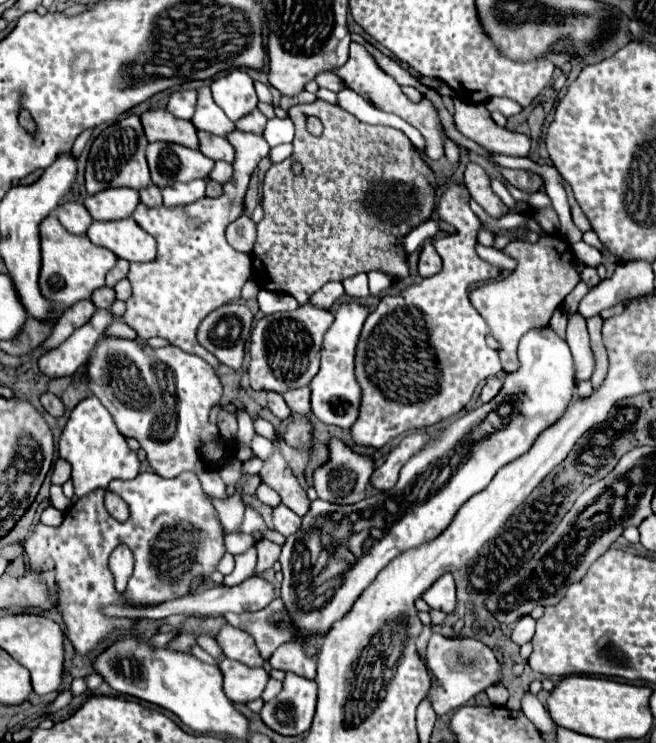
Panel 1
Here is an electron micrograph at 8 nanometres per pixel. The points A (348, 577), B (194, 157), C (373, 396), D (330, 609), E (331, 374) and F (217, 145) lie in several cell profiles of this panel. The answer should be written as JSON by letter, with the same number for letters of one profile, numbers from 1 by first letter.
{"A":1,"B":2,"C":3,"D":1,"E":4,"F":5}

